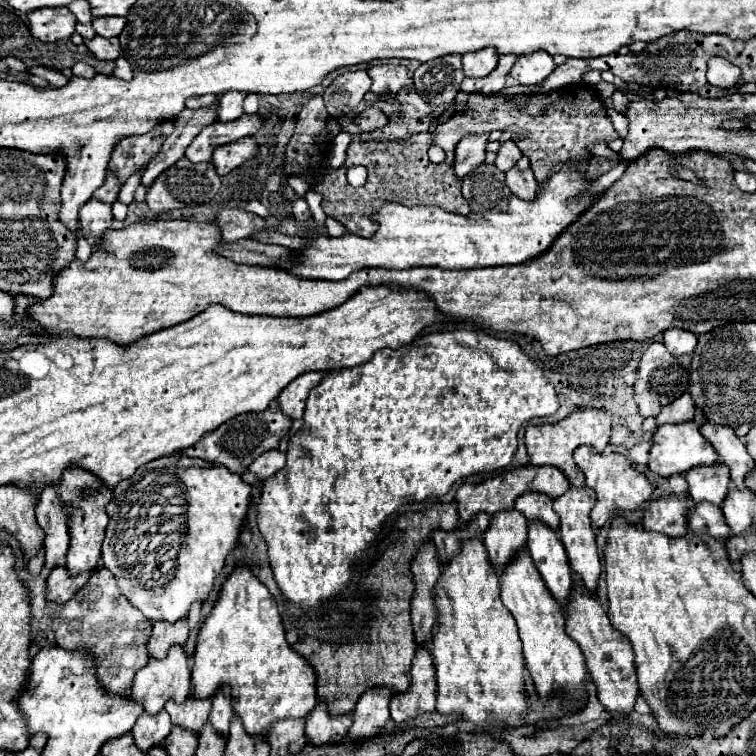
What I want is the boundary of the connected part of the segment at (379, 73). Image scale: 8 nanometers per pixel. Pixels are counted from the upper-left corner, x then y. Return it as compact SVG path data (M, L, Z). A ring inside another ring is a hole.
M382 64L382 66L372 66L368 68L368 74L372 78L372 92L380 94L384 88L392 88L390 100L396 100L396 92L402 86L410 86L412 78L408 76L408 70L404 66L392 66L392 64Z

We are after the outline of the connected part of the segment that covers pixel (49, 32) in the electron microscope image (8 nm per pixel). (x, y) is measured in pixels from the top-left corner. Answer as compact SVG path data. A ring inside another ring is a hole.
M40 8L28 14L30 32L42 42L68 40L74 32L76 18L68 8Z

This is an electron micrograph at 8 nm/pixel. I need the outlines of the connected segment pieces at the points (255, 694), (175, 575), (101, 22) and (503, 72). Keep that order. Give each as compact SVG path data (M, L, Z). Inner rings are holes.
M236 566L234 572L224 580L218 600L200 628L192 666L192 684L196 698L210 698L220 684L230 684L234 712L240 716L246 732L252 736L264 734L266 728L276 720L304 718L318 704L316 674L312 666L286 642L284 626L272 594L246 566Z
M180 456L148 462L112 490L112 502L106 506L110 522L102 544L104 566L112 570L120 590L146 618L176 622L188 614L192 602L208 598L214 578L224 568L226 554L236 546L248 500L250 486L224 466L200 466L192 460L192 466L182 468Z
M96 18L92 22L94 26L94 32L98 36L104 36L104 38L112 38L112 36L118 36L120 30L124 28L126 24L126 18Z
M512 54L512 56L500 56L500 62L498 62L496 70L494 70L490 76L486 76L486 88L484 88L484 94L488 94L488 92L496 94L496 92L500 92L500 90L504 88L506 76L508 76L510 68L514 66L516 58L518 58L516 54Z

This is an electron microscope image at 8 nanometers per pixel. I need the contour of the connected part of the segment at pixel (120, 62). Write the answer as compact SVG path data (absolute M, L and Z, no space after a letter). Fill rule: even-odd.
M122 56L116 58L116 70L114 70L114 76L122 78L122 80L130 80L130 78L132 78L132 68L130 68L130 64L128 64Z

